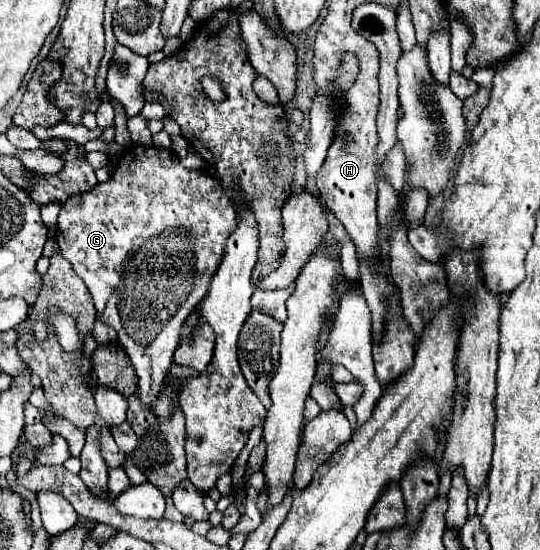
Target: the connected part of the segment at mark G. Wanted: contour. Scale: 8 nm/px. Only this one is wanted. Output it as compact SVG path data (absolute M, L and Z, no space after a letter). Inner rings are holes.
M132 144L120 154L106 182L62 204L58 216L60 254L72 264L76 276L92 294L98 320L118 332L118 340L140 378L138 390L144 404L156 404L156 394L180 344L180 330L206 298L210 280L222 262L226 240L236 226L238 214L220 182L202 170L186 170L172 150L158 146Z

